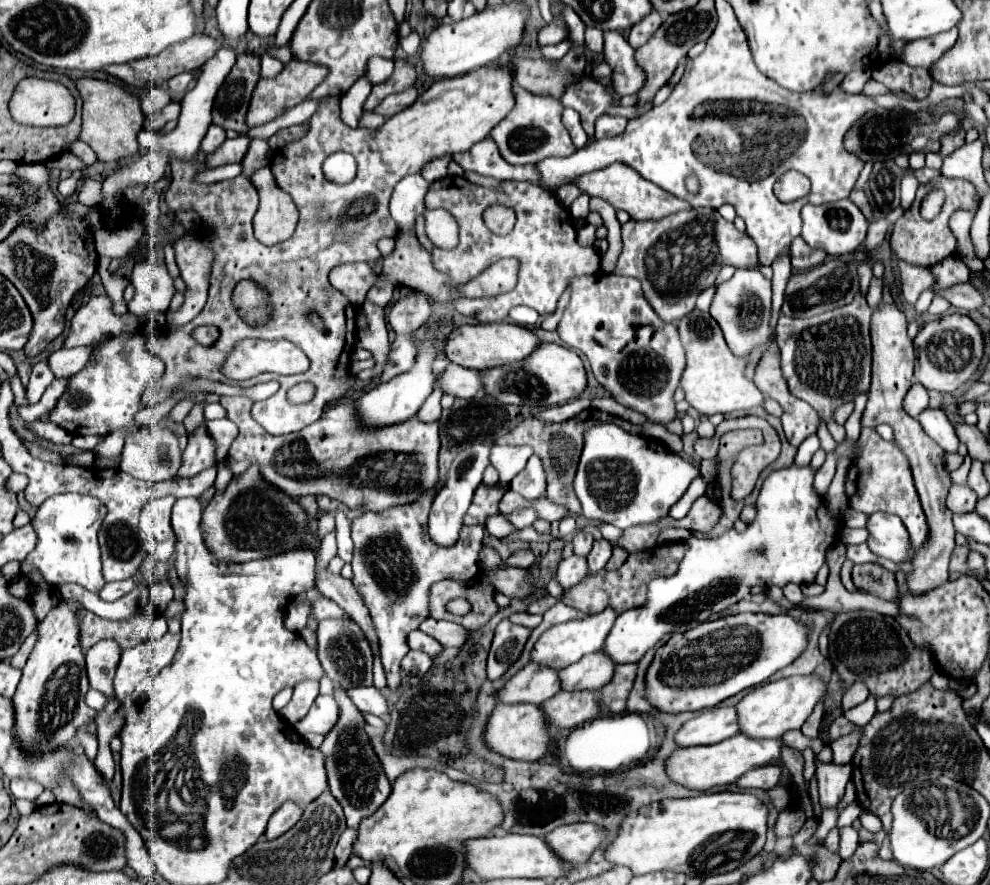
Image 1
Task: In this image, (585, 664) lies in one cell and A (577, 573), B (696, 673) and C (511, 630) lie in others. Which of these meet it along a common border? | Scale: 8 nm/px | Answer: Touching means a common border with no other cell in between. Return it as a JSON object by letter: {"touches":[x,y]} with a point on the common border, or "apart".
{"A":"apart","B":"apart","C":"apart"}

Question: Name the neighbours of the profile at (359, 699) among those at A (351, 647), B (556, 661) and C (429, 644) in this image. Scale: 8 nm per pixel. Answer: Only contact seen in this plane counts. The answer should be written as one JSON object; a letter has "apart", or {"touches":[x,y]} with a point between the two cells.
{"A":{"touches":[358,687]},"B":"apart","C":"apart"}

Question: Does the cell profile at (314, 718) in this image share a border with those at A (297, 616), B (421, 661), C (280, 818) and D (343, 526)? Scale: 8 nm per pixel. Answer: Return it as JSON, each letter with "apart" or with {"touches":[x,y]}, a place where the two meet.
{"A":"apart","B":"apart","C":"apart","D":"apart"}

